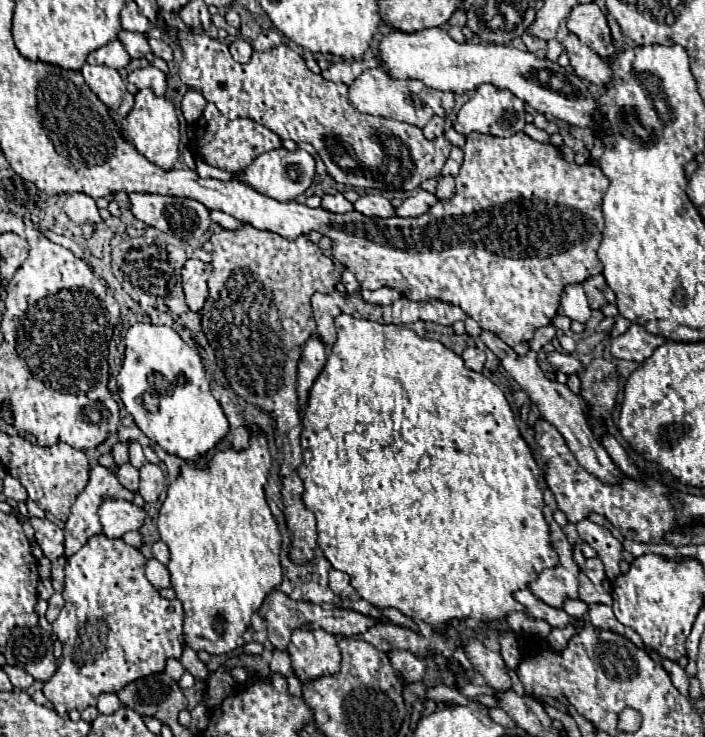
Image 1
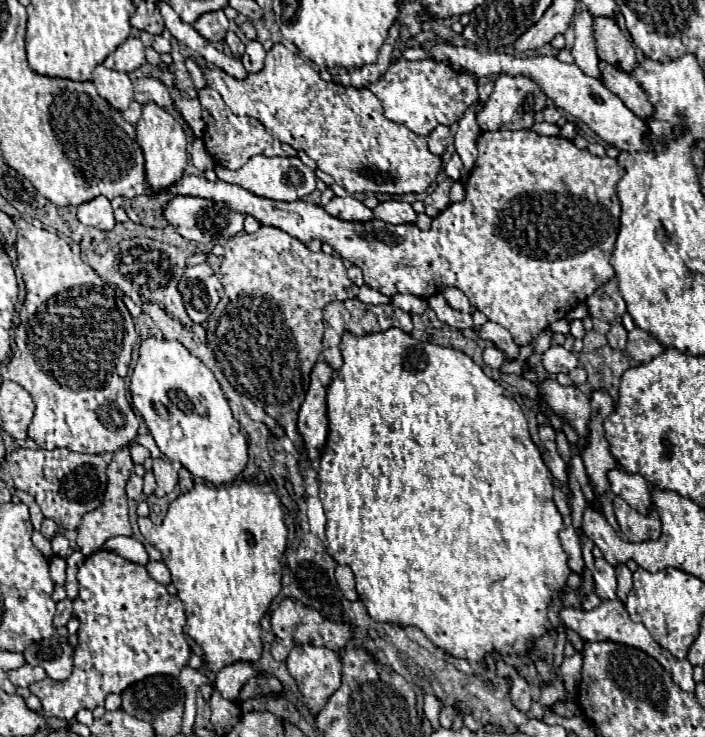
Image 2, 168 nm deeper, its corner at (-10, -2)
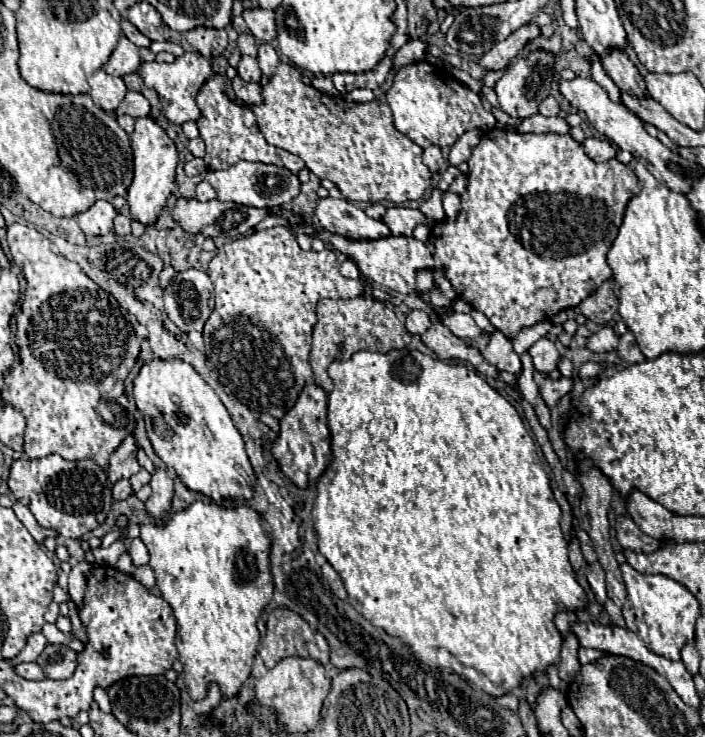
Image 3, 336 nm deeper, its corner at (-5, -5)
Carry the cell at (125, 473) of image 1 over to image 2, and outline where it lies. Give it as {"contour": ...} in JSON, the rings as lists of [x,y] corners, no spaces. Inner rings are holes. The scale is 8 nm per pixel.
{"contour":[[[132,475],[128,479],[128,483],[126,483],[126,495],[128,495],[128,499],[140,499],[140,495],[142,495],[142,477]]]}

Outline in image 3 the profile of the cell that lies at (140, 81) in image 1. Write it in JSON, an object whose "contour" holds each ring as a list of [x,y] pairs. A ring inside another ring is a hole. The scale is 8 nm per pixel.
{"contour":[[[127,92],[125,100],[119,104],[117,114],[129,114],[129,116],[147,116],[151,112],[149,100],[141,92]]]}

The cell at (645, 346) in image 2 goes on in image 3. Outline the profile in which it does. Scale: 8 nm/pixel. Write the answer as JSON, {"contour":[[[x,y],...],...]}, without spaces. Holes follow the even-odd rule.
{"contour":[[[627,332],[627,334],[623,334],[623,336],[619,338],[617,354],[619,354],[619,358],[621,358],[623,362],[627,362],[627,364],[637,364],[637,362],[643,362],[643,360],[645,360],[643,352],[639,350],[639,346],[637,346],[637,342],[635,342],[633,332]]]}

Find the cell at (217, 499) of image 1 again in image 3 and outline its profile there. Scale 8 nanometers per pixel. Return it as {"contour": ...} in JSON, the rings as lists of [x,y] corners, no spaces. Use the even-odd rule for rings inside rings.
{"contour":[[[193,502],[189,508],[175,512],[167,522],[140,525],[140,539],[147,546],[151,560],[149,566],[155,572],[157,586],[163,598],[171,604],[177,620],[176,646],[179,660],[185,664],[183,678],[193,700],[201,700],[207,694],[207,684],[217,682],[225,696],[235,696],[243,682],[251,676],[253,658],[259,646],[257,618],[273,596],[275,584],[271,576],[271,540],[263,528],[261,516],[247,504],[239,506],[215,506],[209,502]]]}

